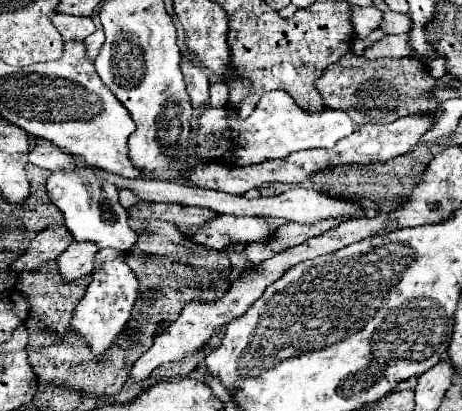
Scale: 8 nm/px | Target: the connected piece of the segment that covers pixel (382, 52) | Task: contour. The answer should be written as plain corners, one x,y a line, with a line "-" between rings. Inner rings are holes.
385,35
377,43
369,45
363,51
363,57
367,59
379,59
379,57
407,57
413,49
407,43
407,35

